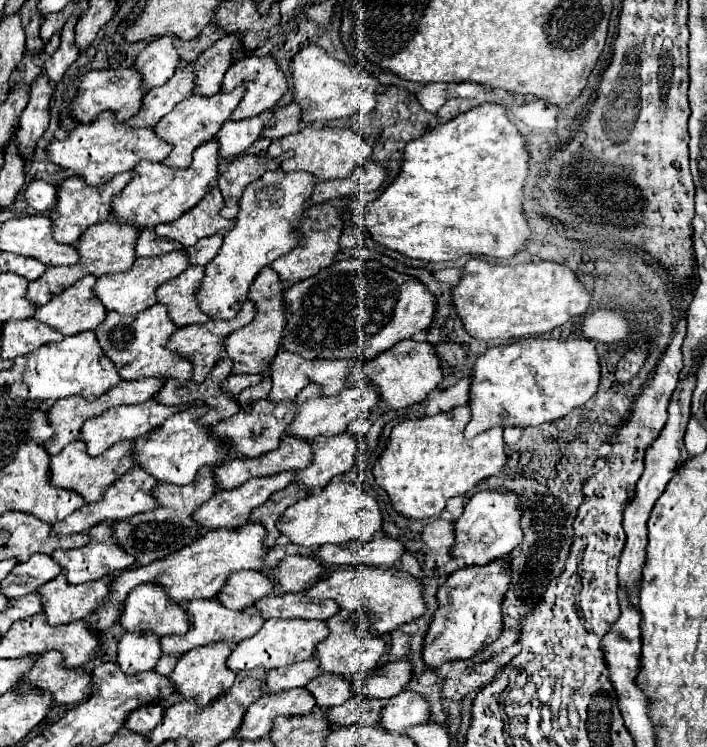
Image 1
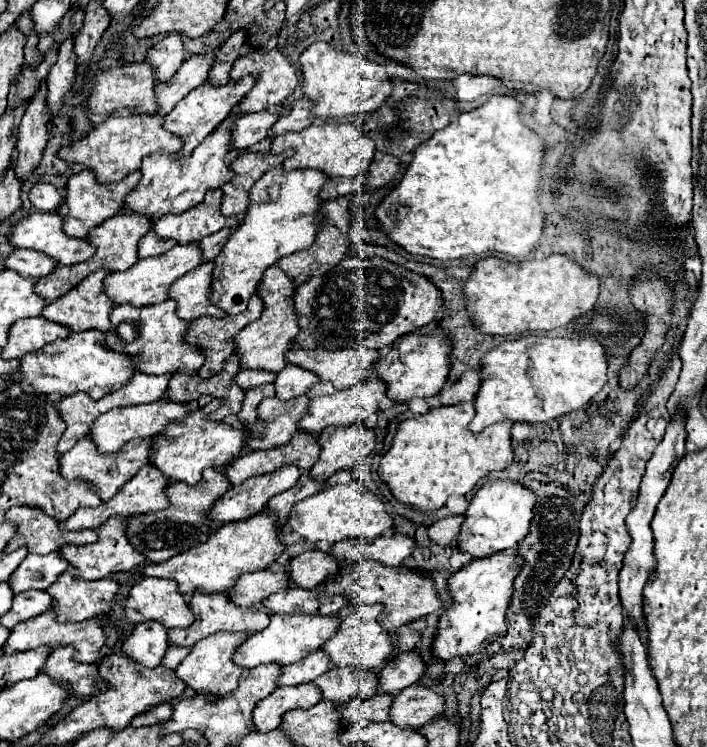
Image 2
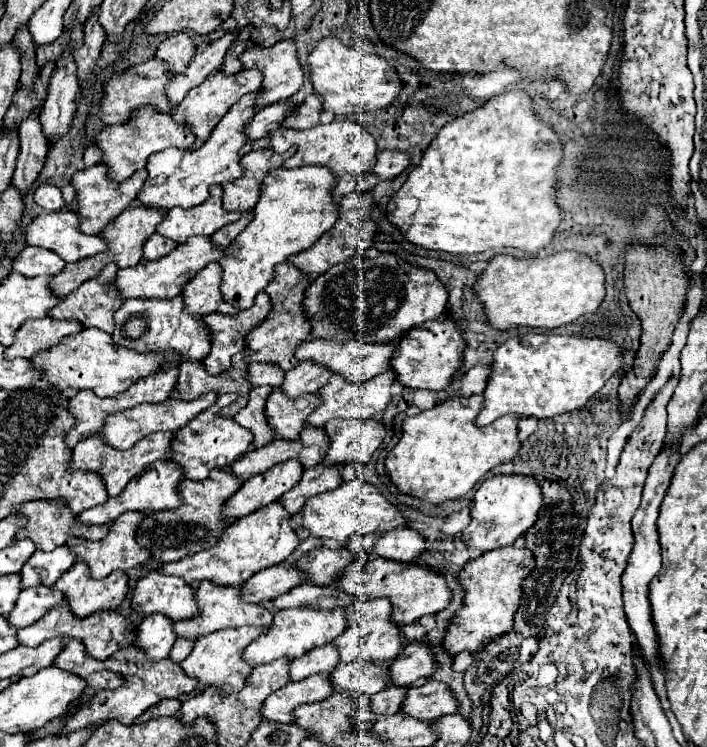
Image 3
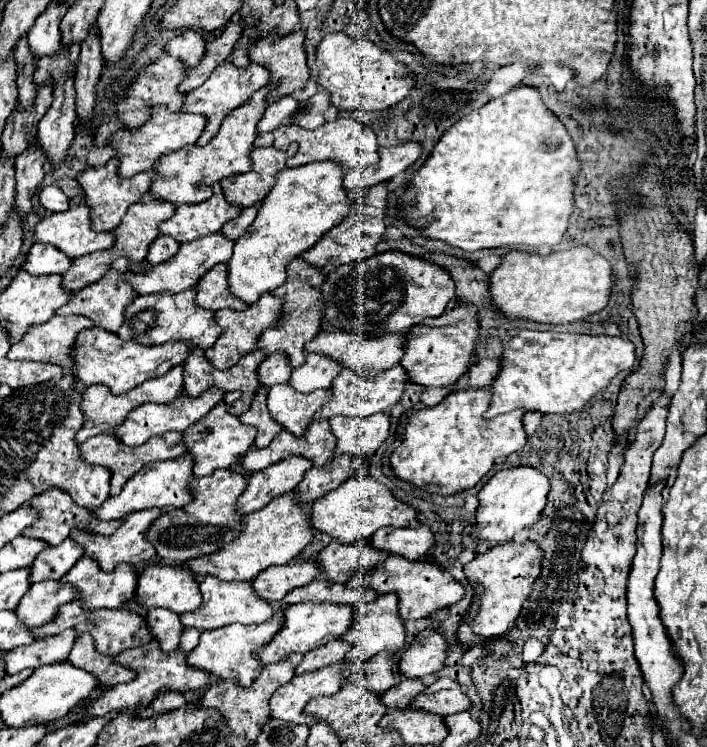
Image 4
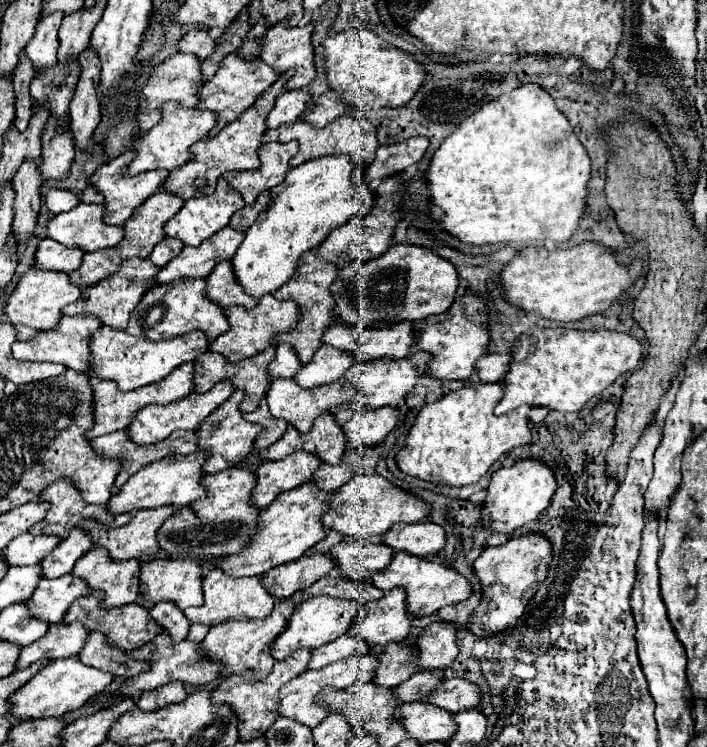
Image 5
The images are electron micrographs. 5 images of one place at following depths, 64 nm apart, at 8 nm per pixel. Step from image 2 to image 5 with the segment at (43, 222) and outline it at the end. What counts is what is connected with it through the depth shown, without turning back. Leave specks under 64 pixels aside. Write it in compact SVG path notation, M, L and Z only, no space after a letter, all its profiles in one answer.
M80 202L76 208L56 214L48 222L48 238L60 240L66 246L78 246L86 252L94 252L100 248L114 248L124 238L124 226L104 224L104 204L84 204Z

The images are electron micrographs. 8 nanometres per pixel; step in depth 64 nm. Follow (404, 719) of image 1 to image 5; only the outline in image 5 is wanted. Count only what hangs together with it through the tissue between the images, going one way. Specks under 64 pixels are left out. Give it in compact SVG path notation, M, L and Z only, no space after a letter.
M448 678L440 688L436 688L424 702L432 702L450 712L462 712L468 708L478 708L482 702L482 690L478 684L460 678Z

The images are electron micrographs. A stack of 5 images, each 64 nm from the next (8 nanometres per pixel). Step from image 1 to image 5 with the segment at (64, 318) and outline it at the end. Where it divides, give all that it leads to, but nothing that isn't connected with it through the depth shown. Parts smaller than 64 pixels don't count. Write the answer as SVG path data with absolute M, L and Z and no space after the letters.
M130 258L130 260L124 260L122 268L104 278L102 282L90 286L90 288L84 288L80 300L68 304L64 308L64 314L66 316L74 316L74 314L94 314L102 320L102 324L108 324L116 330L126 330L128 326L128 320L130 320L130 314L134 312L136 304L142 300L142 296L148 292L148 280L152 280L152 276L156 276L158 268L148 260L148 258Z

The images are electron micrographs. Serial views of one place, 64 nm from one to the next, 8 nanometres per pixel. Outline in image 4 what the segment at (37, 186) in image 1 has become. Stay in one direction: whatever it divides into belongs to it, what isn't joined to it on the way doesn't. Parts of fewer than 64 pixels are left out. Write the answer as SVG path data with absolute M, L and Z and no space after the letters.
M46 186L40 190L40 204L50 212L64 212L70 208L72 200L56 186Z

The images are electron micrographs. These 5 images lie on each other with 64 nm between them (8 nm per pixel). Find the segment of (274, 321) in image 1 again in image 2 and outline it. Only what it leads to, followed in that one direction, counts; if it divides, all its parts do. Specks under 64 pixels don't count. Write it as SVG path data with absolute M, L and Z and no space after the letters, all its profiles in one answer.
M278 266L268 268L262 284L258 286L258 294L264 300L264 312L256 322L248 324L236 336L236 354L240 356L242 368L262 368L272 372L280 372L284 368L284 356L292 348L292 340L296 340L300 332L294 312L294 302L292 302L294 288L296 288L294 280L286 272L282 272L282 268Z

